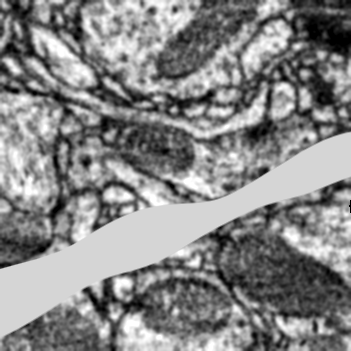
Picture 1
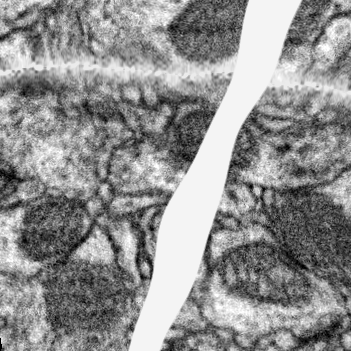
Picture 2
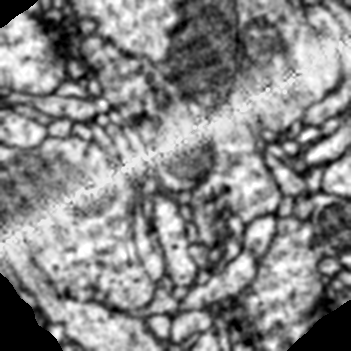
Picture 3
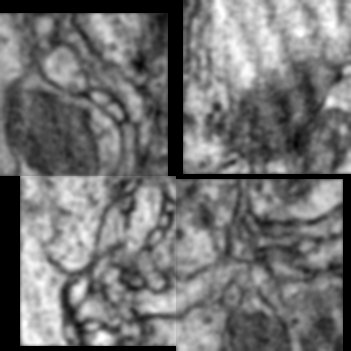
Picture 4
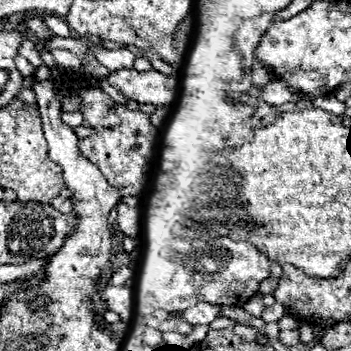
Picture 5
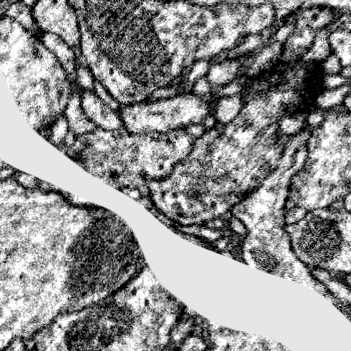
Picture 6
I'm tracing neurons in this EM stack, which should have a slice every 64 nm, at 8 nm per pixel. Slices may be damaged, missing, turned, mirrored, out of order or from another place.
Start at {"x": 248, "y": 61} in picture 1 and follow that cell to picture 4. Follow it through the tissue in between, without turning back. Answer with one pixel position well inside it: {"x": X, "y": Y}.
{"x": 61, "y": 65}

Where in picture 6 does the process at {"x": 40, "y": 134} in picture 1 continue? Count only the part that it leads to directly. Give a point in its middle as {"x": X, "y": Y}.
{"x": 339, "y": 152}

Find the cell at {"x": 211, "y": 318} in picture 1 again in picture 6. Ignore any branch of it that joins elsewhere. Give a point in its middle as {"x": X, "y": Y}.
{"x": 110, "y": 346}

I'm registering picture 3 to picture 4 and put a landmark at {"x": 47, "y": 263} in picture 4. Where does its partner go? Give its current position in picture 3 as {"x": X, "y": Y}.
{"x": 118, "y": 316}

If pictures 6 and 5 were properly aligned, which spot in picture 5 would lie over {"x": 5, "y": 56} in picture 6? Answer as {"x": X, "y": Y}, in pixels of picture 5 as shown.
{"x": 328, "y": 32}

